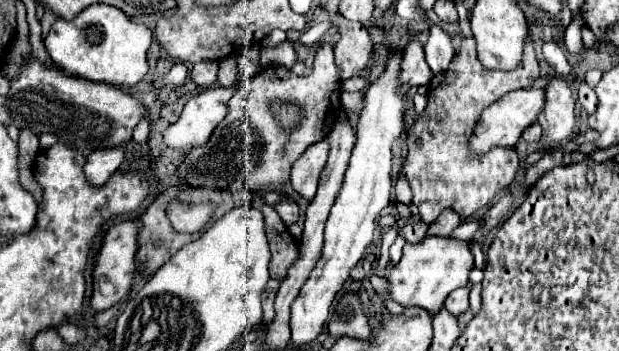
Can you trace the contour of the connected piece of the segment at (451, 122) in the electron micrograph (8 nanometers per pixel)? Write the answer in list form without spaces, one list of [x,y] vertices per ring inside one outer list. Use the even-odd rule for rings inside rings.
[[[465,38],[461,48],[455,52],[449,69],[431,80],[431,92],[427,94],[429,104],[409,130],[409,154],[405,156],[403,164],[405,178],[411,184],[413,204],[419,208],[419,218],[423,222],[431,224],[445,208],[455,208],[463,218],[473,216],[513,182],[519,168],[515,148],[491,148],[491,152],[475,156],[471,152],[469,140],[475,132],[481,112],[487,106],[511,90],[529,88],[537,78],[539,62],[535,60],[535,52],[525,52],[519,68],[511,72],[487,70],[477,60],[475,40]],[[413,138],[421,138],[421,144],[417,146]]]

